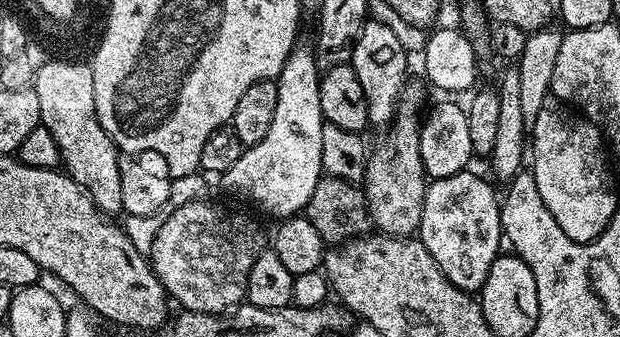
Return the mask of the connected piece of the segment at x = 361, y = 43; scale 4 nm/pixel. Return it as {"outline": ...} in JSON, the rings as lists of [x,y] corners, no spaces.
{"outline":[[[369,20],[361,28],[351,48],[349,65],[353,72],[357,72],[357,81],[365,92],[365,100],[369,104],[367,121],[372,127],[390,127],[397,113],[397,103],[405,93],[403,85],[407,82],[407,58],[409,51],[401,44],[401,40],[397,40],[393,28],[374,20]]]}

